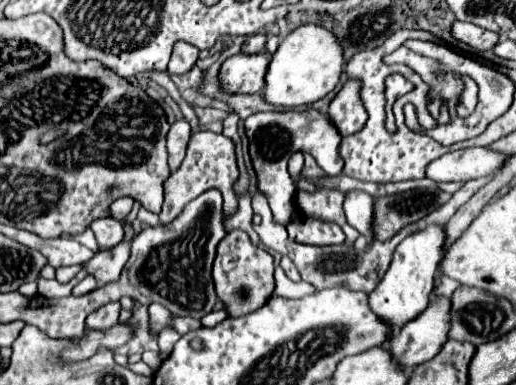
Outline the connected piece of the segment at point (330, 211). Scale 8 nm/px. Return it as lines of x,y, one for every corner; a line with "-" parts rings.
318,186
314,194
308,194
302,190
298,190
296,194
296,204
304,216
316,216
320,220
336,222
346,234
346,244
352,246
354,240
358,238
358,232
352,230
350,224
346,222
346,216
342,212
342,200
344,200
344,194
322,186

